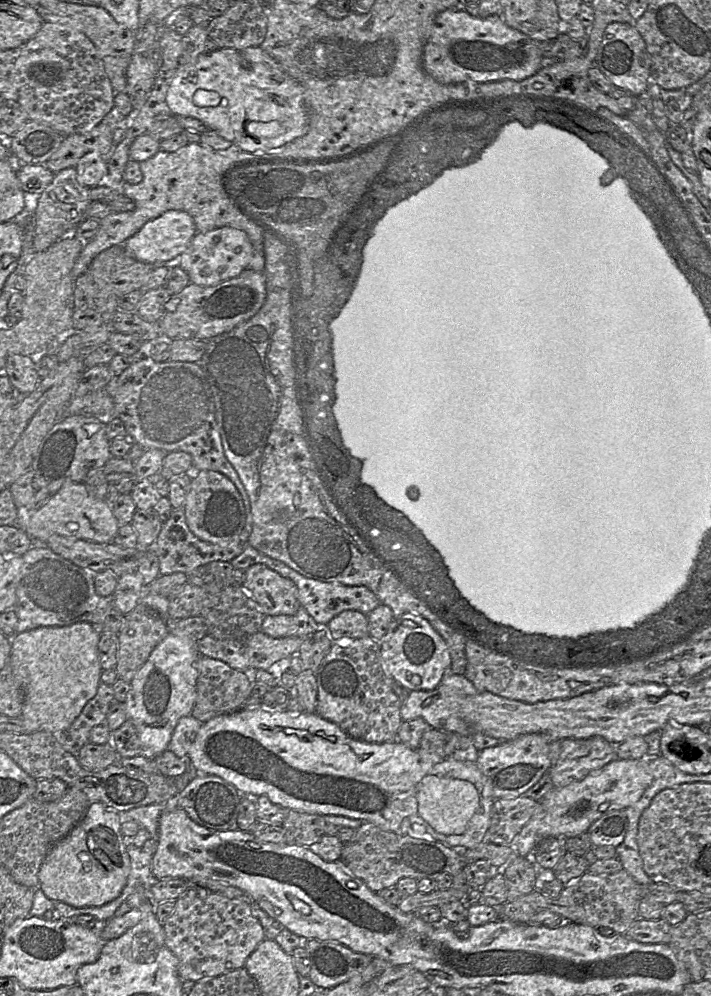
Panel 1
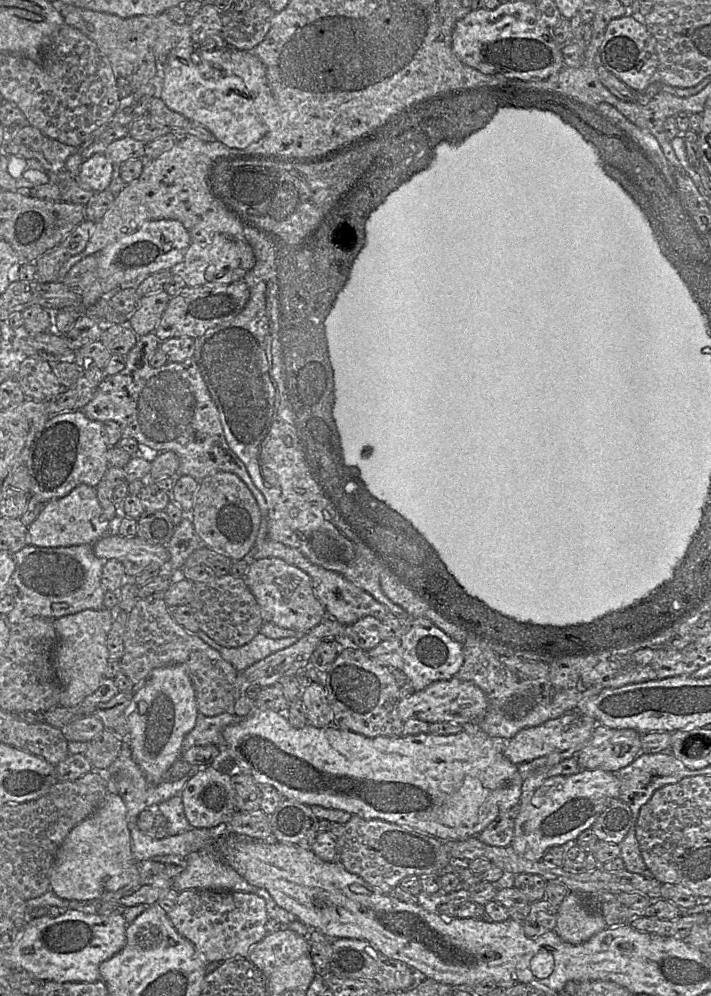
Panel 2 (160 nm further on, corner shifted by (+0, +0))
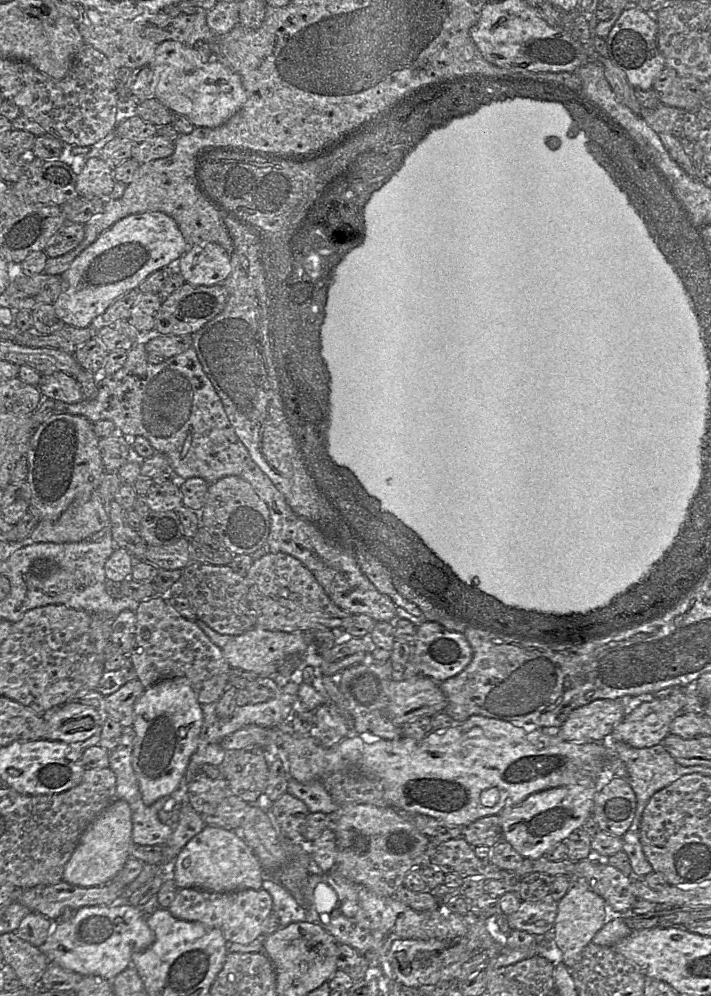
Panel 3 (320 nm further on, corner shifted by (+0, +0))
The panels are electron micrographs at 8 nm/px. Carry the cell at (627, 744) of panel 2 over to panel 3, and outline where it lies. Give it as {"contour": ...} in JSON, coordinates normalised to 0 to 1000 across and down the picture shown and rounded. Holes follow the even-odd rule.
{"contour":[[[940,690],[913,698],[920,702],[907,704],[893,711],[885,711],[875,724],[862,733],[859,740],[893,751],[917,750],[942,737],[942,727],[959,714],[962,702],[956,690]]]}

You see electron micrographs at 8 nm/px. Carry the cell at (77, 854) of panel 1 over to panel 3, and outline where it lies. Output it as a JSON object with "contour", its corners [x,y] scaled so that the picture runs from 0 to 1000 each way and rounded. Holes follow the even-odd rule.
{"contour":[[[162,802],[117,835],[94,865],[87,884],[113,891],[135,891],[158,885],[183,861],[186,815],[181,807]]]}

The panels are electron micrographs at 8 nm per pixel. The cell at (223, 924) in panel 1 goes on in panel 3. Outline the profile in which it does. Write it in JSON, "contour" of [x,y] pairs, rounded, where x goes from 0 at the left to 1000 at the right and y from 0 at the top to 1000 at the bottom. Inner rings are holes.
{"contour":[[[273,892],[252,893],[235,914],[249,923],[278,925],[291,932],[305,932],[319,947],[352,948],[368,941],[370,926],[383,916],[383,901],[371,893],[340,893],[328,896],[298,896]]]}

